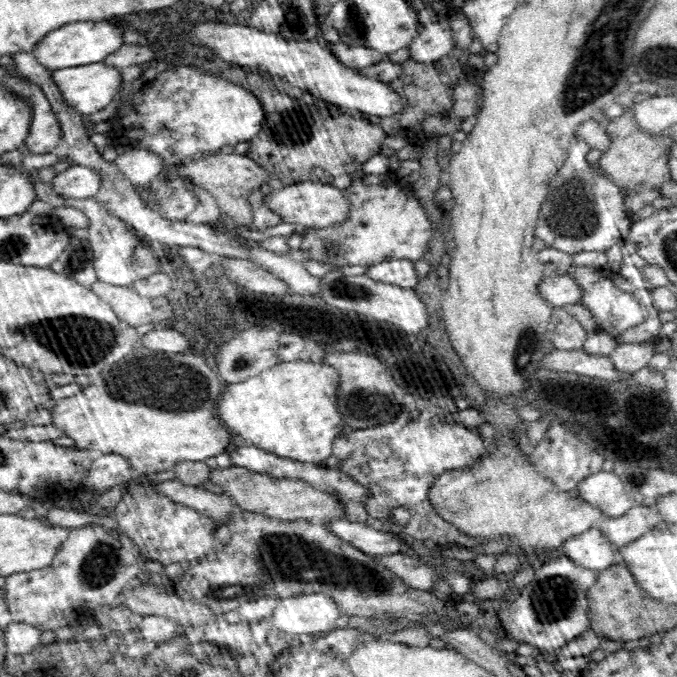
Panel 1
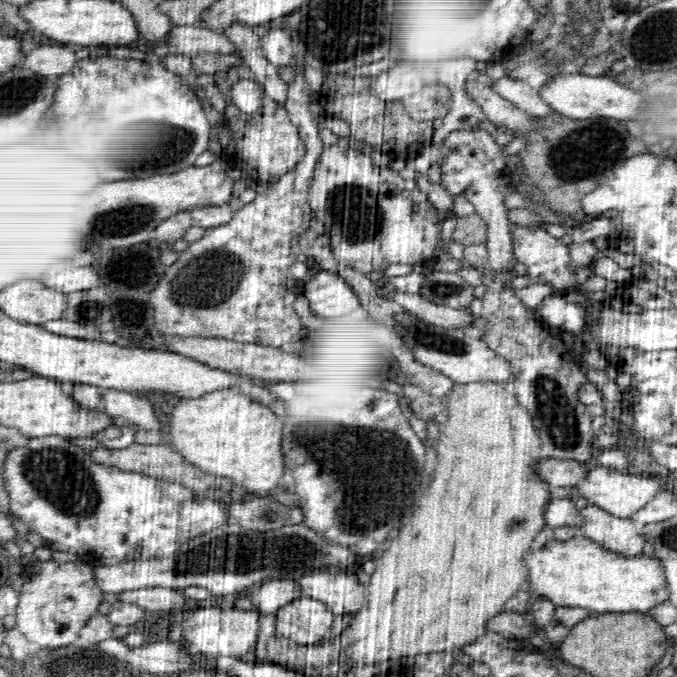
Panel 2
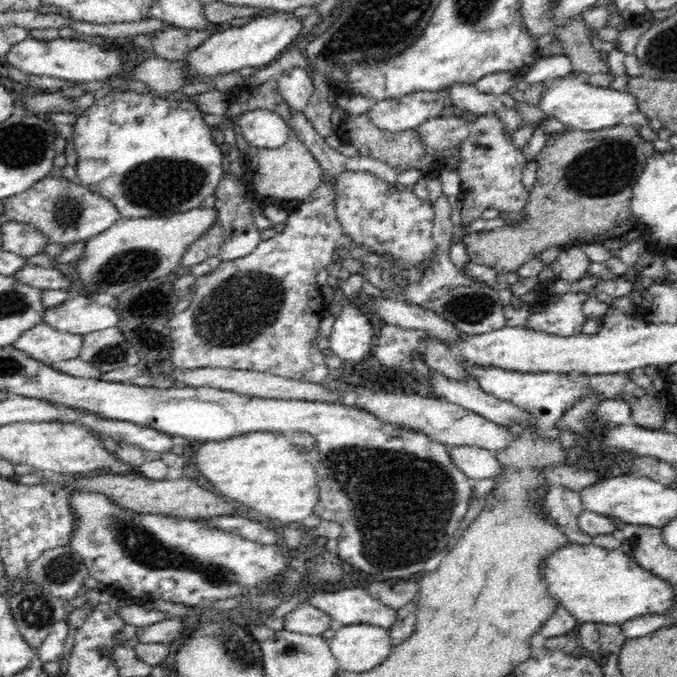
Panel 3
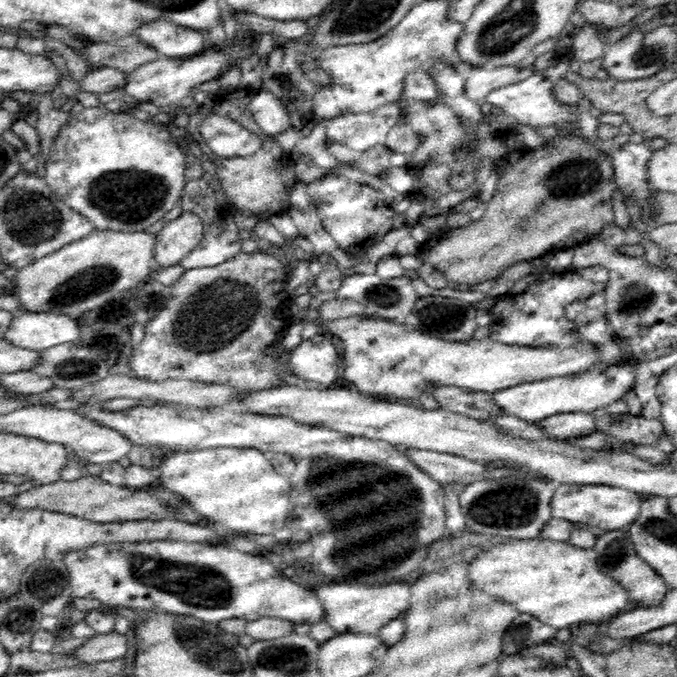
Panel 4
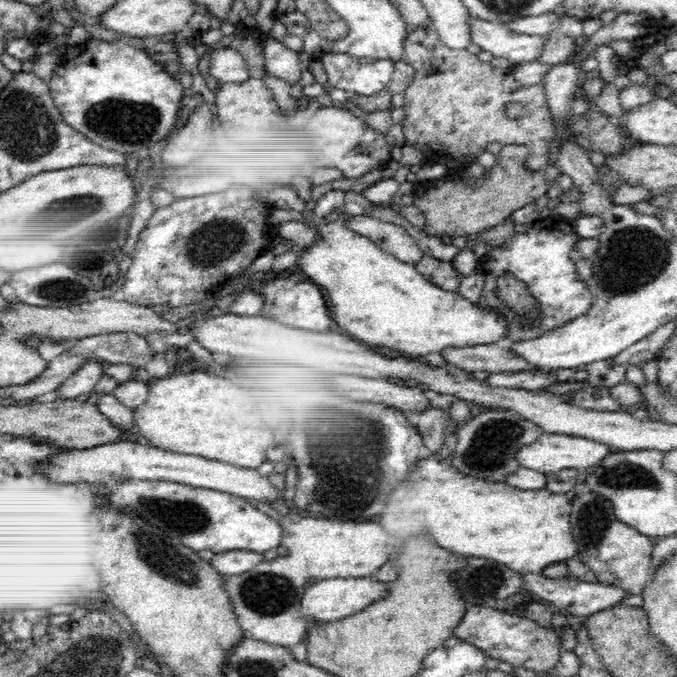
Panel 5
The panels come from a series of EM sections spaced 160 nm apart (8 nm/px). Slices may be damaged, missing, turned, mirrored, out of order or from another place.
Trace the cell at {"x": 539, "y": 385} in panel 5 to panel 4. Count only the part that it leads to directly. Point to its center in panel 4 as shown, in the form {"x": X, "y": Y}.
{"x": 567, "y": 426}

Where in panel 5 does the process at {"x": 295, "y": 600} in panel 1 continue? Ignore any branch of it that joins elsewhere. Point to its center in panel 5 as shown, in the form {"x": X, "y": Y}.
{"x": 329, "y": 600}

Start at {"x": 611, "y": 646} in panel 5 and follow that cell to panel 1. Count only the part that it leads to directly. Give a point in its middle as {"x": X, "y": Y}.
{"x": 619, "y": 610}

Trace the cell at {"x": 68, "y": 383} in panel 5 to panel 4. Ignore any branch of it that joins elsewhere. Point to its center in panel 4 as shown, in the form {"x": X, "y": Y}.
{"x": 94, "y": 443}

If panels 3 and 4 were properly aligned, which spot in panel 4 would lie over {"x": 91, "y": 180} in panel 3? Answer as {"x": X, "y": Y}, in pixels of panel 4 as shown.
{"x": 67, "y": 192}

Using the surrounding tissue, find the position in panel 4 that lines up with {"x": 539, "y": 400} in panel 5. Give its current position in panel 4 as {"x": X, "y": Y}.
{"x": 548, "y": 450}

